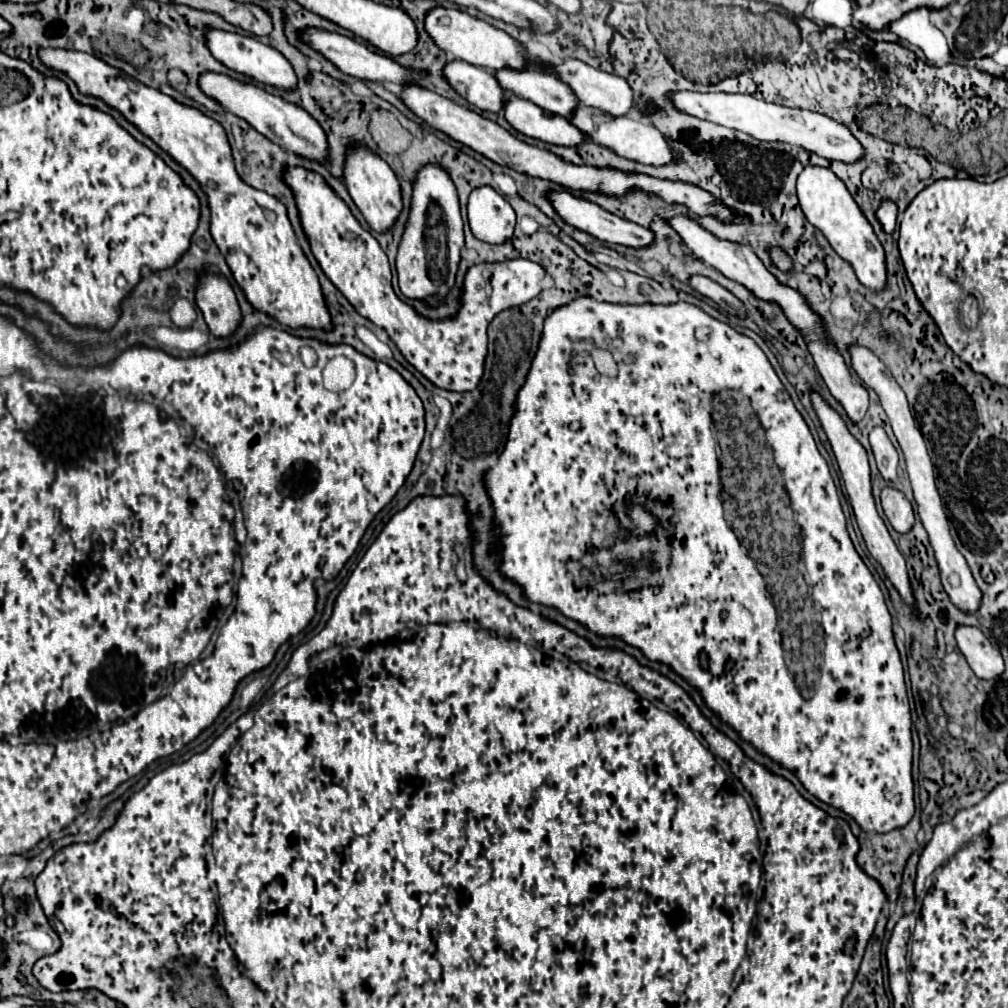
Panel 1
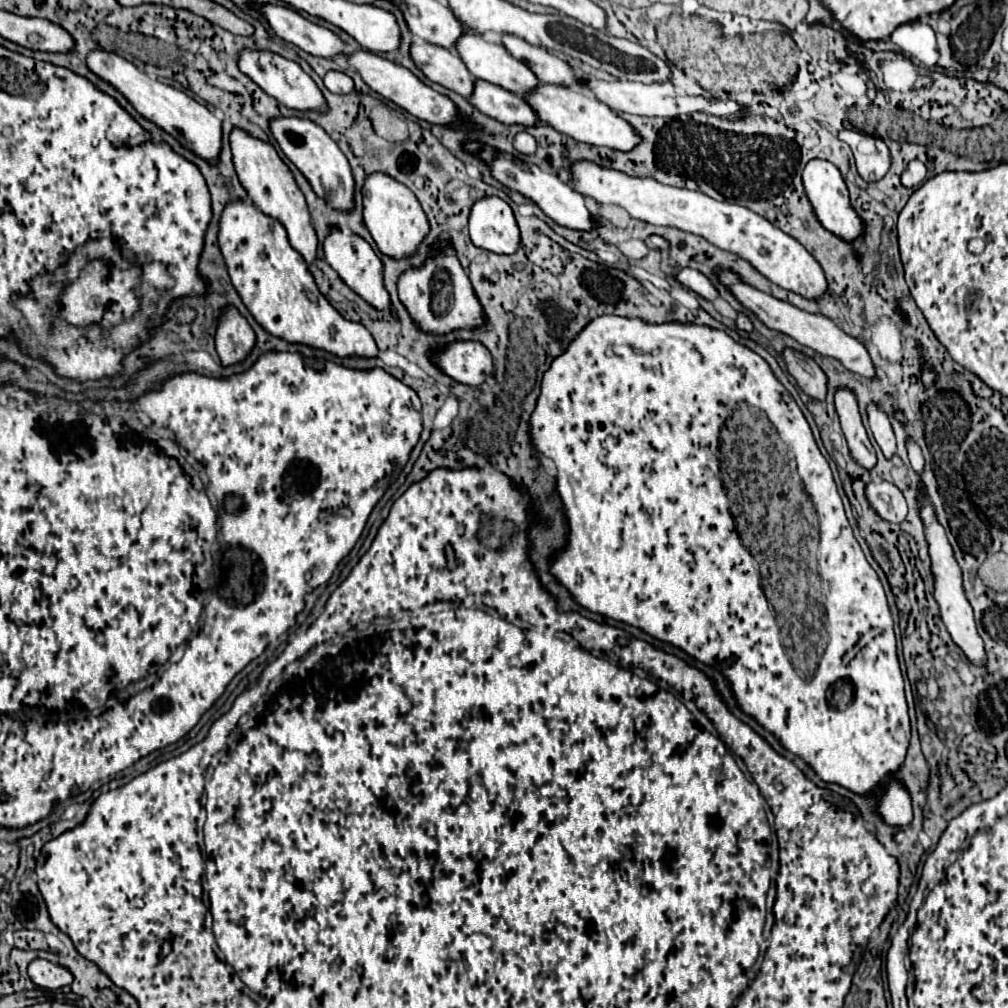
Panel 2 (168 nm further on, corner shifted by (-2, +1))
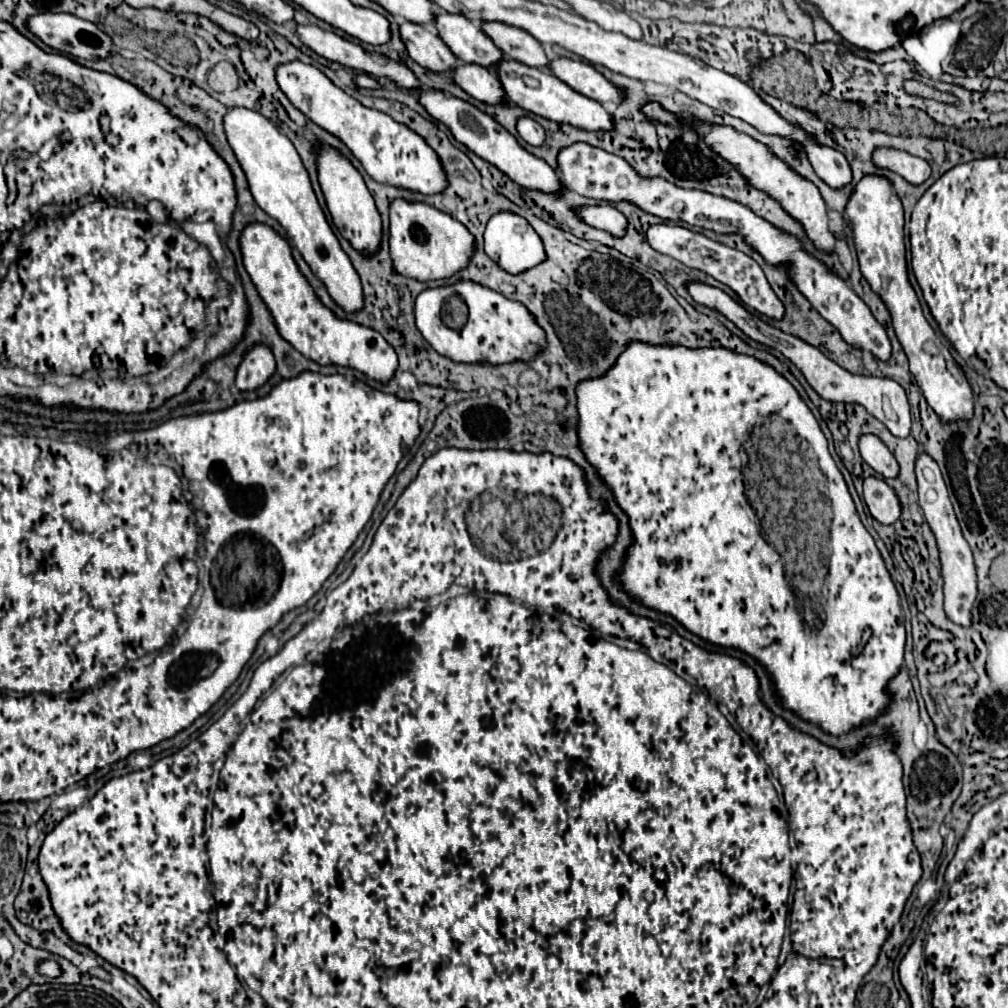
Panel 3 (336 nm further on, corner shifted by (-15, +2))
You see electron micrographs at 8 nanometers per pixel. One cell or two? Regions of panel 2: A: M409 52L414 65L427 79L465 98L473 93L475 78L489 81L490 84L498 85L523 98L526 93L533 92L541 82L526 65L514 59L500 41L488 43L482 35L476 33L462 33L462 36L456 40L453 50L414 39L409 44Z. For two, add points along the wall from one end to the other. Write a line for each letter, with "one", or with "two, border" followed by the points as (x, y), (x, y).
A: two, border (454, 49), (465, 67), (475, 77)

